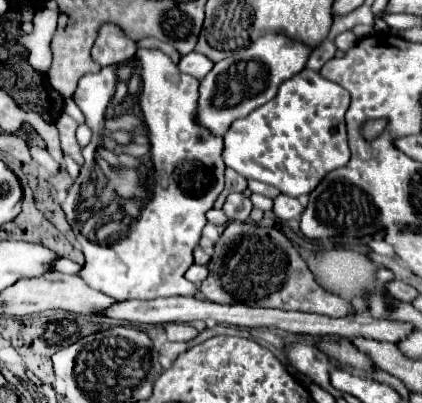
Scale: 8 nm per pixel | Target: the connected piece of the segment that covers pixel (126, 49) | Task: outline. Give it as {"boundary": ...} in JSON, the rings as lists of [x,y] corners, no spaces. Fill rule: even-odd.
{"boundary":[[[105,22],[99,26],[99,36],[93,46],[93,60],[101,66],[119,64],[137,54],[137,42],[131,40],[117,24]]]}

